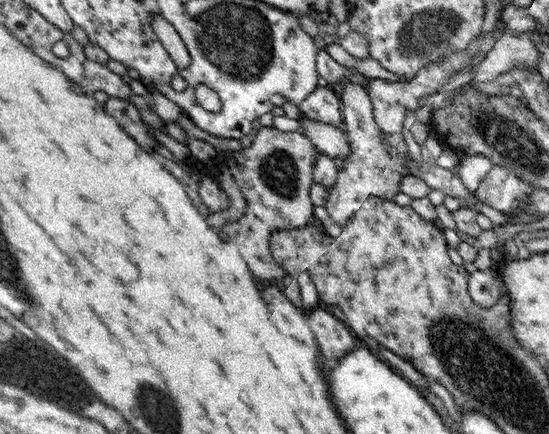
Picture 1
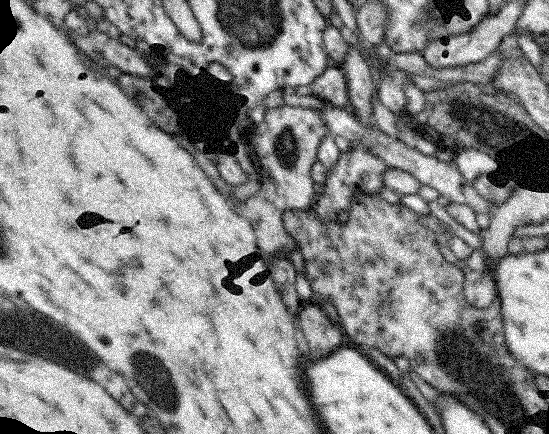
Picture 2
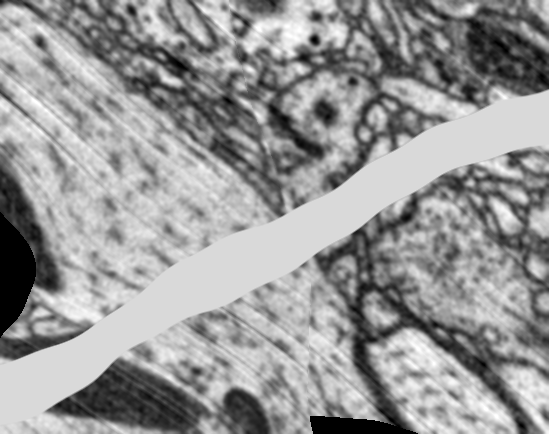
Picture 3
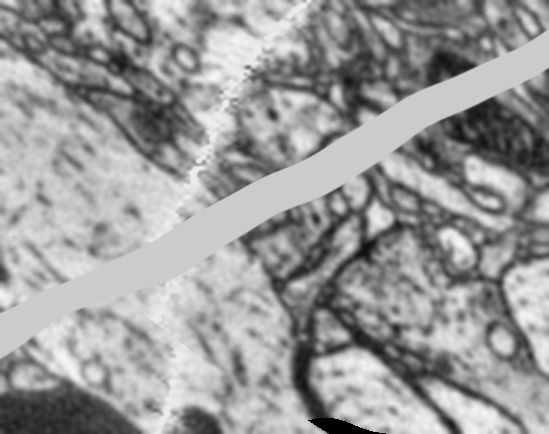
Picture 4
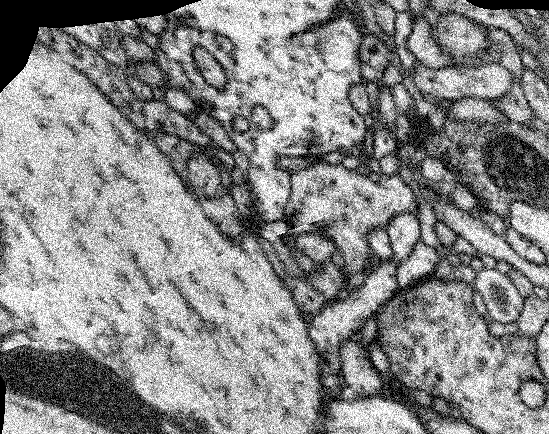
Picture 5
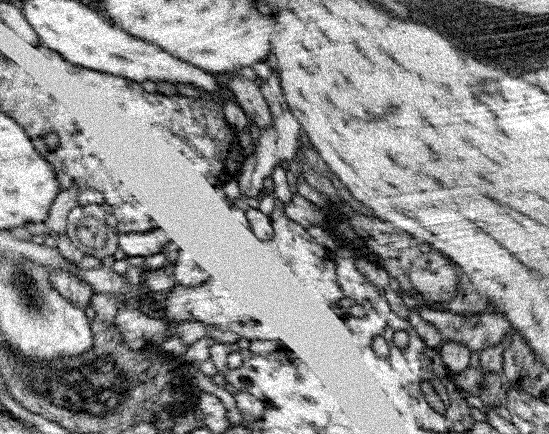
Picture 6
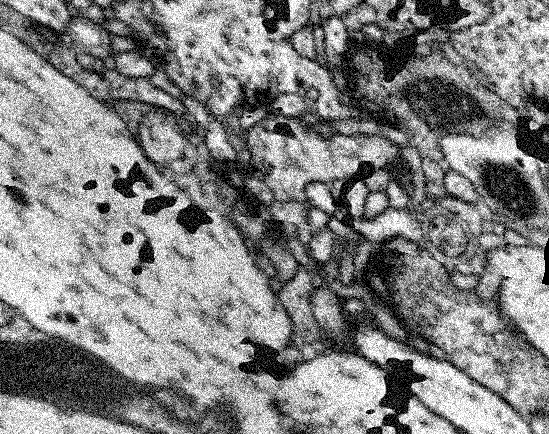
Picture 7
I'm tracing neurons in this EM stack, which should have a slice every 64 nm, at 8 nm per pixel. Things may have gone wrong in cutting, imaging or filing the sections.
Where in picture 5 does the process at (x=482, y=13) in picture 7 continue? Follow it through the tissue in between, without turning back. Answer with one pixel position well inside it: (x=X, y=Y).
(x=484, y=81)

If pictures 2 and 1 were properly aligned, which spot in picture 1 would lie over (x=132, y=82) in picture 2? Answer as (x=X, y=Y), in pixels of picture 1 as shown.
(x=120, y=106)

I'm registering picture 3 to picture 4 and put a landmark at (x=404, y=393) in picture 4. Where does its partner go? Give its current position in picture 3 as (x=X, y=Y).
(x=452, y=371)

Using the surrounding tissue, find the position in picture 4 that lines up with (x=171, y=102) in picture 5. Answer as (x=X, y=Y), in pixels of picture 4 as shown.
(x=93, y=53)

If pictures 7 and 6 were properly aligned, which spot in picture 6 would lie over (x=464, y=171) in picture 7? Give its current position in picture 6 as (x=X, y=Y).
(x=73, y=310)

